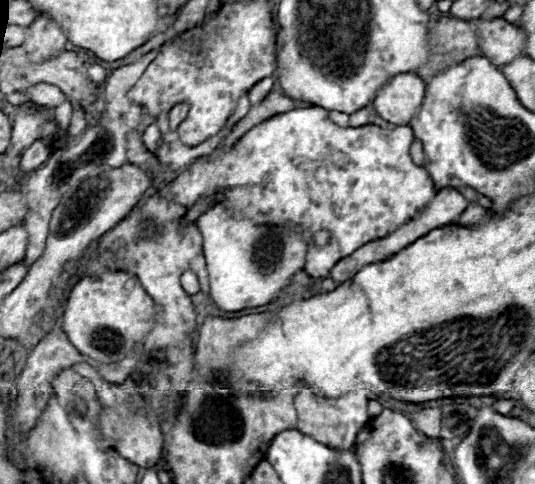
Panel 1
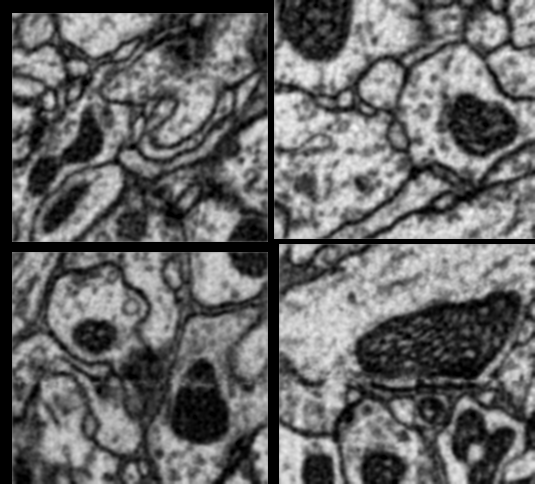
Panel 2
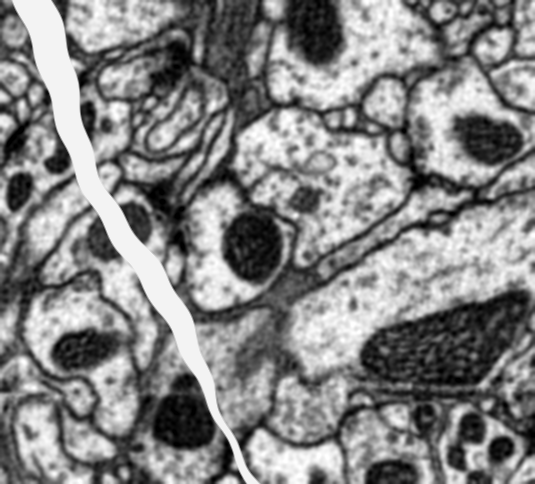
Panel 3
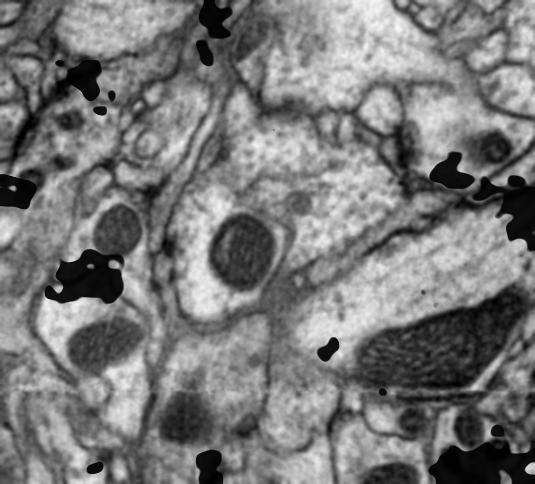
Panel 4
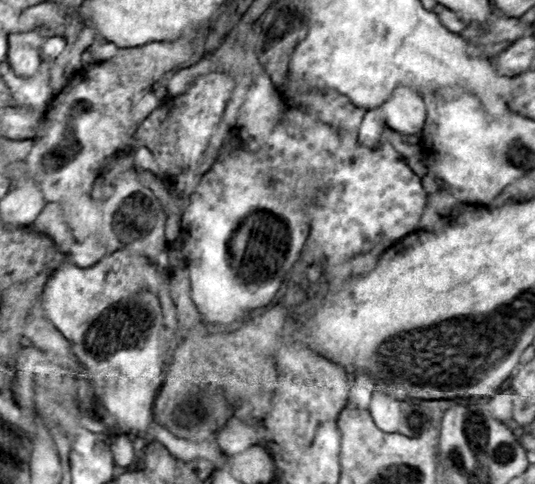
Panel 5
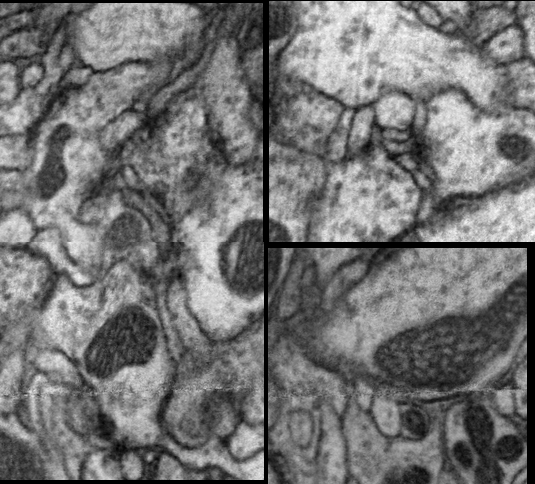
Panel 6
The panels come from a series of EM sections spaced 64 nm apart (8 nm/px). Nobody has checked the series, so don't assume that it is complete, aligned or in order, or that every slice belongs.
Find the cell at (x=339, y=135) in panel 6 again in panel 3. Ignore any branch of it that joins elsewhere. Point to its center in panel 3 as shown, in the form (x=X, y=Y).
(x=333, y=119)

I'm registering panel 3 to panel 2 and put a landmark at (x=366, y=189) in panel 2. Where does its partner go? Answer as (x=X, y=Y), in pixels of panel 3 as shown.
(x=369, y=203)

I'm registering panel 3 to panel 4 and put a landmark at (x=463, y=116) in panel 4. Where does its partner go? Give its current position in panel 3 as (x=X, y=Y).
(x=474, y=111)

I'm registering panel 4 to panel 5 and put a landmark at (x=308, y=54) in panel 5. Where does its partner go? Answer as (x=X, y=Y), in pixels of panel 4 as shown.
(x=283, y=60)

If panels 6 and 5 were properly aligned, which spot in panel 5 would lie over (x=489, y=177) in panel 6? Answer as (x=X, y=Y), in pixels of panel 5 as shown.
(x=496, y=187)

